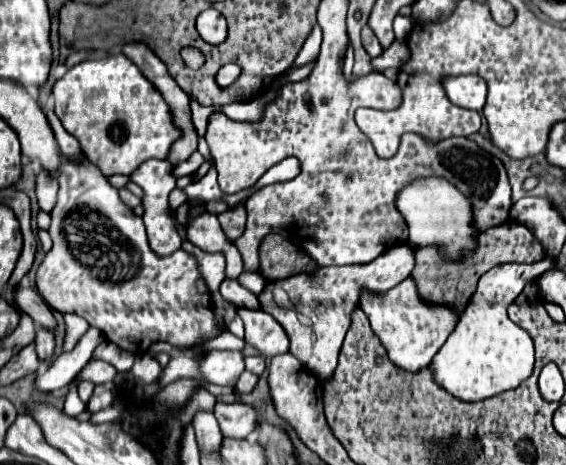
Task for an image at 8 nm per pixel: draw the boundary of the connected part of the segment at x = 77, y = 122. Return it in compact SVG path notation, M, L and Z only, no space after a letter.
M122 53L74 65L54 83L52 95L64 129L80 141L86 157L106 177L116 173L132 175L148 159L166 159L172 143L180 137L180 129L176 129L172 111L160 91Z

